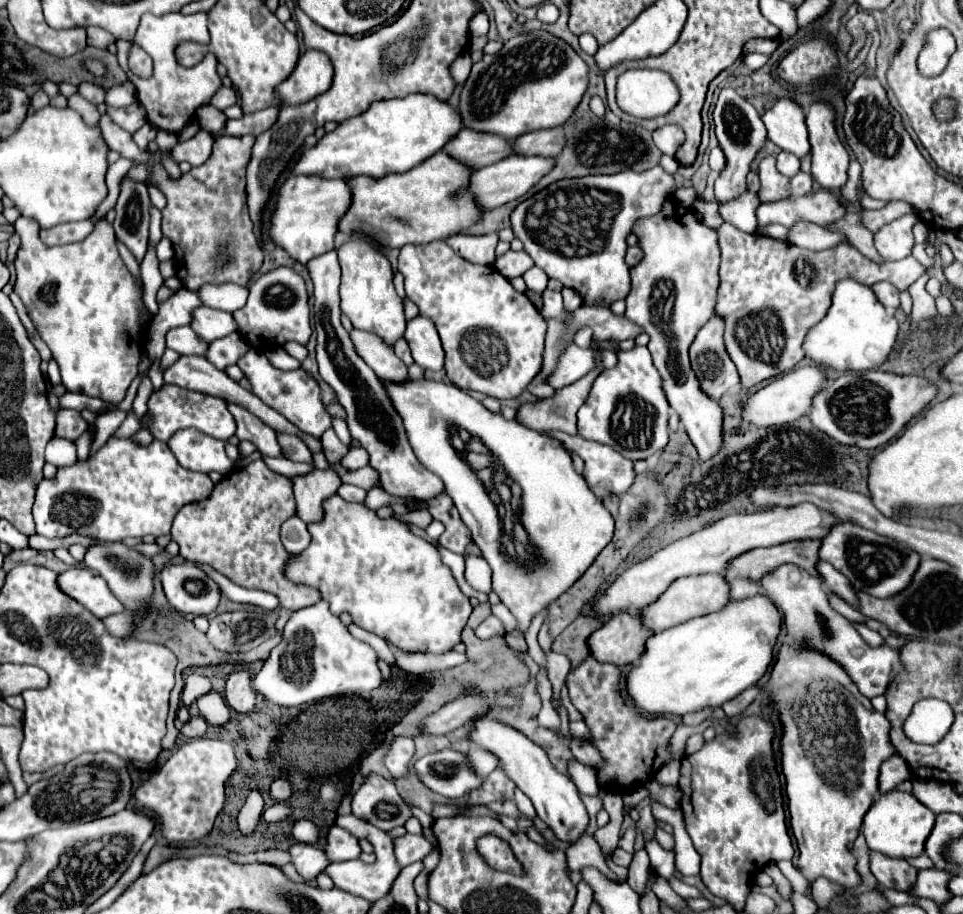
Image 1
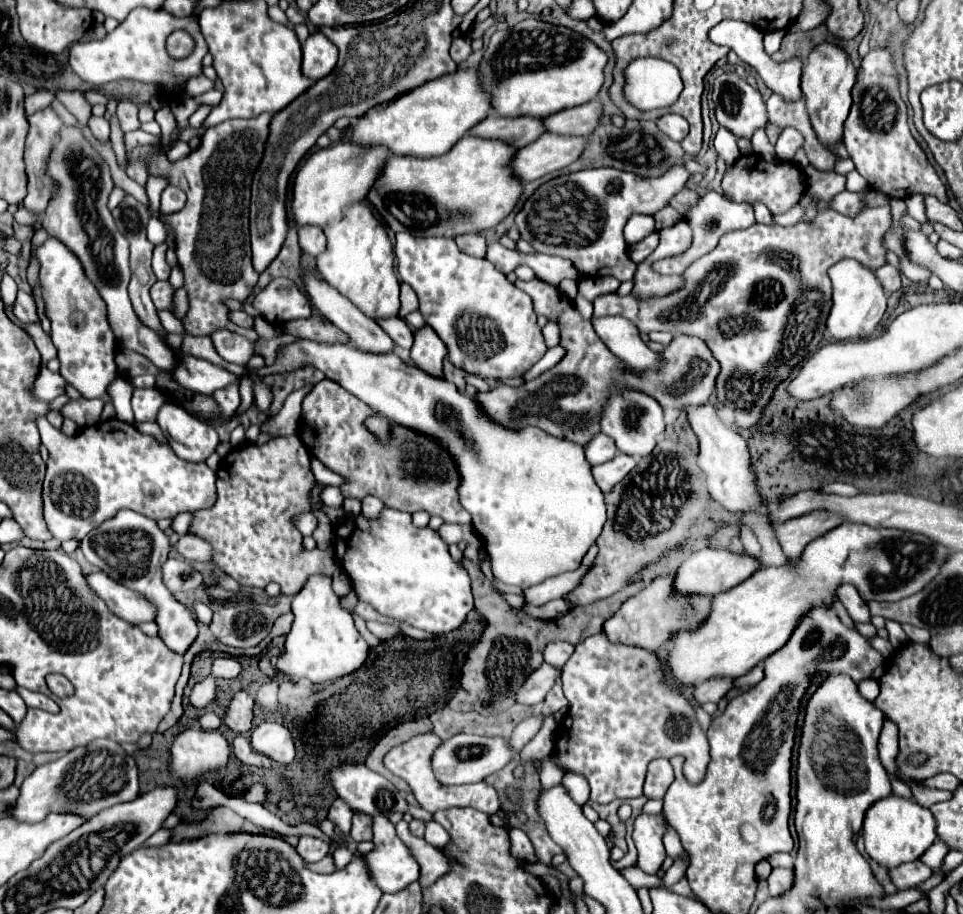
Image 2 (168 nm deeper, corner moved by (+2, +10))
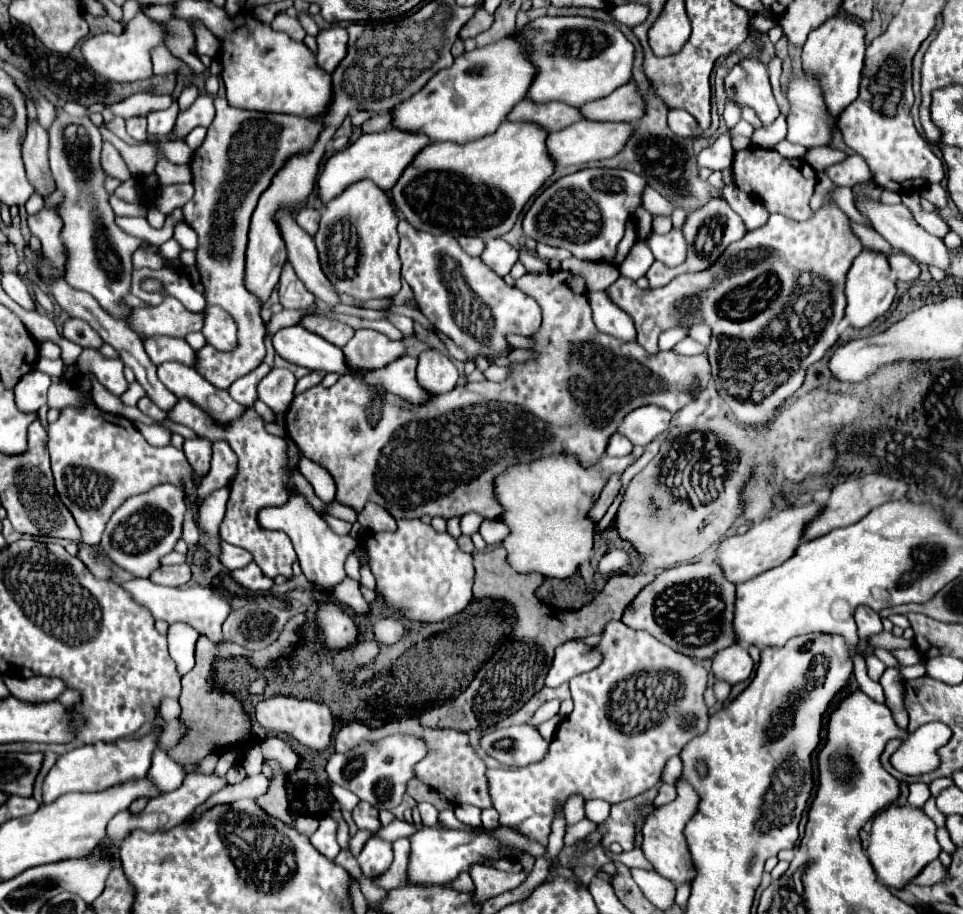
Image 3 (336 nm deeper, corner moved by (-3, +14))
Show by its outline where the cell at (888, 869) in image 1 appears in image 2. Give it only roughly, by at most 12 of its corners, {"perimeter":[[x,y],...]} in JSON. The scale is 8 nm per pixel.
{"perimeter":[[921,860],[889,870],[899,890],[915,888],[931,876]]}

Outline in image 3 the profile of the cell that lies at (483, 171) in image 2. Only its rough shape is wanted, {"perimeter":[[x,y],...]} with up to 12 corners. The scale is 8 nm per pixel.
{"perimeter":[[546,130],[428,144],[390,190],[430,234],[506,234],[554,172]]}

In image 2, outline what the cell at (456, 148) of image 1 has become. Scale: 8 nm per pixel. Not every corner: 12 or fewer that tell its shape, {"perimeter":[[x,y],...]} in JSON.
{"perimeter":[[489,114],[471,134],[517,148],[545,134],[545,118]]}

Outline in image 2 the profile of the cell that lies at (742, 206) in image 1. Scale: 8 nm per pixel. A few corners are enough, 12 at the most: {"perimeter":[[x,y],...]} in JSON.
{"perimeter":[[707,192],[685,214],[693,244],[653,262],[657,274],[683,274],[721,234],[755,224],[753,206]]}

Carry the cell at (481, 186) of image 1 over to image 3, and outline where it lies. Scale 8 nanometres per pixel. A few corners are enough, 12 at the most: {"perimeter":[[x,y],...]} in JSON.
{"perimeter":[[580,120],[550,132],[556,168],[612,158],[630,124]]}

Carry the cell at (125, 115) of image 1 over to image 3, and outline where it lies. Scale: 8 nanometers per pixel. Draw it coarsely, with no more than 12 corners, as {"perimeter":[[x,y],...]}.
{"perimeter":[[132,116],[126,130],[136,140],[146,140],[146,118]]}

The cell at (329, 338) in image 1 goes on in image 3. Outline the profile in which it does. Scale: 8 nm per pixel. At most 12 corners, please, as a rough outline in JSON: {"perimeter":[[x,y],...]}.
{"perimeter":[[300,208],[296,222],[310,236],[316,236],[320,212]]}

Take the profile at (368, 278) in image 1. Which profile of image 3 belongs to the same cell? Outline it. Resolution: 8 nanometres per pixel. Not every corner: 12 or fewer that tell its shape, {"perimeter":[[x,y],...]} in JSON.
{"perimeter":[[362,180],[314,236],[340,294],[400,292],[398,216]]}

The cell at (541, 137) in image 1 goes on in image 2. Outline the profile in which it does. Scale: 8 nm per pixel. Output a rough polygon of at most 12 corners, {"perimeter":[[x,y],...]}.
{"perimeter":[[599,100],[545,118],[549,132],[589,136],[603,118]]}

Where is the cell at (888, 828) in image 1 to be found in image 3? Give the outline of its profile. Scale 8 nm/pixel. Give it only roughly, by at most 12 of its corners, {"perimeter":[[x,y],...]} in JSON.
{"perimeter":[[888,806],[872,820],[868,856],[884,886],[902,888],[936,860],[922,808]]}

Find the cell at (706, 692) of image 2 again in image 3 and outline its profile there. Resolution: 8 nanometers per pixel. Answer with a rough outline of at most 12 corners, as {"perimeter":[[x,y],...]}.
{"perimeter":[[734,644],[712,658],[712,674],[730,686],[754,670],[746,648]]}

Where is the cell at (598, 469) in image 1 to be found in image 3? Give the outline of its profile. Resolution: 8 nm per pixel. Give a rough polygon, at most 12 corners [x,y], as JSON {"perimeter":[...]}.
{"perimeter":[[612,434],[606,446],[608,456],[626,456],[632,444],[622,434]]}

